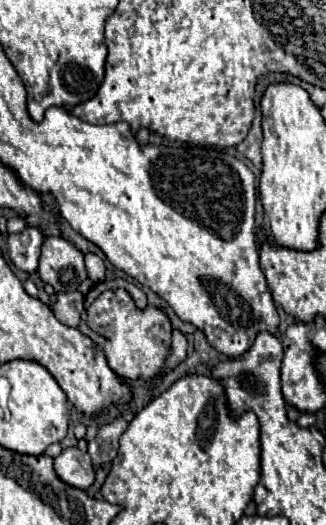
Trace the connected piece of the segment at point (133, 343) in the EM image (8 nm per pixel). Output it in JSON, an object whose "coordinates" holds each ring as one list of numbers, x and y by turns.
{"coordinates":[[148,306,146,310,142,310,142,318,126,332,126,334,114,334,112,338,102,338,98,334,94,334,88,326,86,326,86,318,82,318,82,328,86,330,84,334,88,338,92,338,96,344,102,344,102,350,106,354,106,360,108,360,108,366,120,376,120,378,126,378,126,380,150,380,154,378,160,368,164,366,164,360,170,352,170,338,172,338,172,324,170,320,166,318,166,314,158,308,152,308]]}

